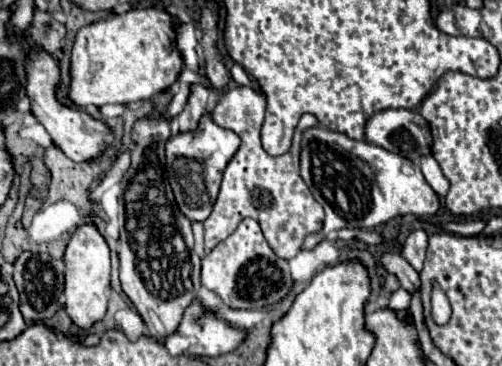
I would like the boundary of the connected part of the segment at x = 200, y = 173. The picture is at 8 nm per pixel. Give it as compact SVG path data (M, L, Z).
M205 113L197 125L197 129L187 131L187 133L175 133L169 137L165 145L165 167L167 167L167 177L175 193L175 201L179 209L191 219L191 221L205 221L213 209L213 203L219 193L221 185L221 175L237 153L237 147L241 145L241 139L235 131L217 127L213 123L213 117Z

